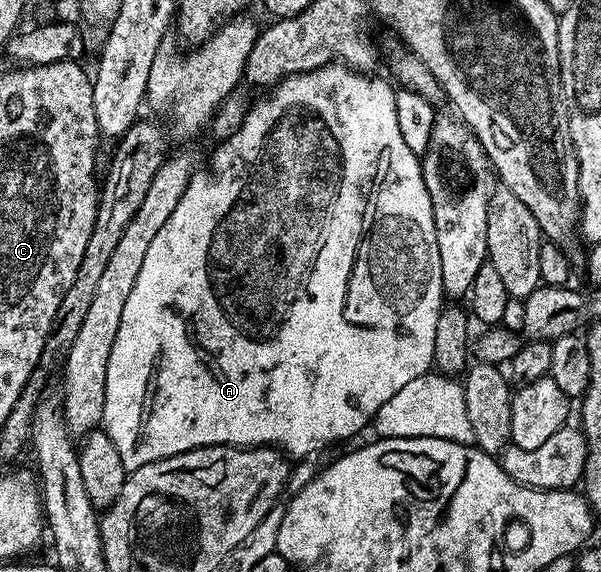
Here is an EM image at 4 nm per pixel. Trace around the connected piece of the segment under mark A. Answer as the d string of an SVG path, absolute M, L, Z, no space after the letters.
M333 62L322 66L313 72L303 72L297 76L287 76L275 88L267 93L265 100L251 105L244 121L240 123L234 135L227 140L219 141L212 152L212 161L208 168L201 167L193 171L190 182L186 186L186 194L182 194L182 202L174 206L174 214L166 218L166 226L158 230L154 242L146 250L146 259L142 261L142 270L138 273L138 282L134 282L134 290L130 290L130 298L126 298L126 307L122 309L122 320L118 326L118 334L114 338L114 346L110 350L110 362L106 366L106 392L104 394L103 431L118 446L118 454L122 458L122 466L128 471L138 470L138 466L146 466L150 462L158 462L162 458L170 458L174 454L189 452L195 448L205 448L215 444L231 444L242 448L253 446L275 446L281 452L292 458L312 458L315 452L336 444L339 440L348 440L356 436L364 427L366 429L373 423L378 410L406 382L427 373L433 367L434 358L434 330L438 327L438 314L445 307L446 297L442 286L442 258L438 258L438 238L434 230L434 210L430 206L430 194L426 190L426 182L422 178L420 169L421 157L410 147L406 146L401 131L398 130L398 117L395 109L395 96L392 87L384 80L379 80L376 74L365 74L355 71L347 64Z

